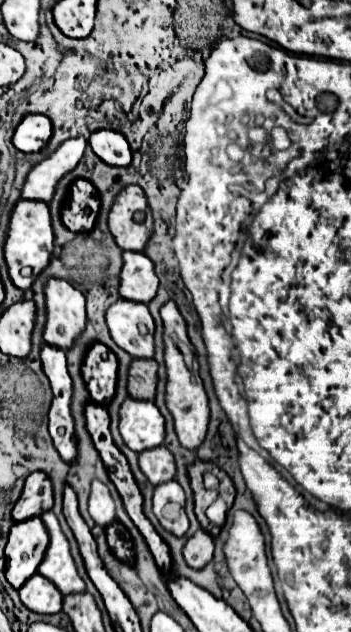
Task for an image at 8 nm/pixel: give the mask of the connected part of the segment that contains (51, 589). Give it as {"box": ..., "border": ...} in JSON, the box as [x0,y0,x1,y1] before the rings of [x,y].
{"box":[19,576,63,614],"border":[[[31,576],[31,580],[27,580],[27,584],[23,584],[23,588],[19,590],[21,602],[39,614],[55,614],[61,610],[63,604],[63,596],[61,592],[45,578],[45,576]]]}

